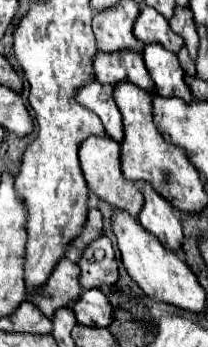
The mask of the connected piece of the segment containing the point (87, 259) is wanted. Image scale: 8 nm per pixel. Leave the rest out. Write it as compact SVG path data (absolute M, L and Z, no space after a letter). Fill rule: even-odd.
M101 237L101 239L95 239L93 243L89 243L83 249L83 255L79 257L77 265L81 269L79 283L83 289L95 289L95 287L111 285L117 281L117 263L115 263L111 241L107 237ZM95 249L105 251L105 257L101 261L93 259Z

